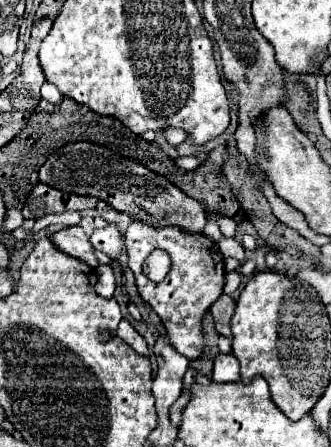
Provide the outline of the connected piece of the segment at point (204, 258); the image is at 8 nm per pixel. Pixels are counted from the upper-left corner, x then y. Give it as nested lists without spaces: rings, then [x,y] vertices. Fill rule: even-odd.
[[[132,222],[132,226],[126,230],[126,248],[128,248],[128,266],[134,272],[138,294],[160,316],[174,348],[188,360],[196,360],[198,356],[202,356],[204,350],[202,318],[212,308],[212,304],[222,296],[222,286],[226,276],[224,260],[222,254],[218,252],[218,246],[204,234],[190,234],[178,226],[152,228],[150,224]],[[156,248],[166,250],[172,258],[172,268],[168,276],[158,284],[148,280],[142,272],[144,260]]]

